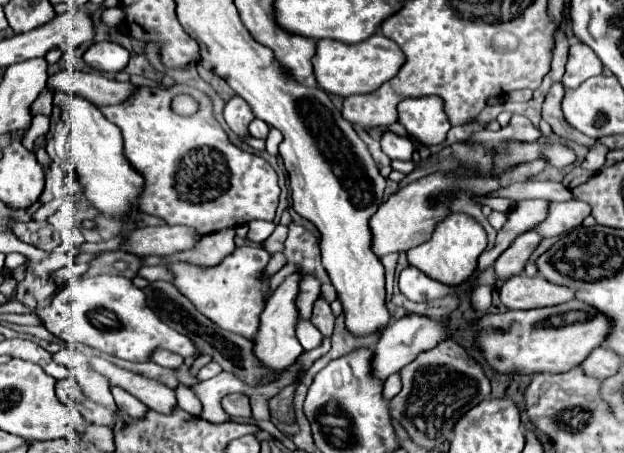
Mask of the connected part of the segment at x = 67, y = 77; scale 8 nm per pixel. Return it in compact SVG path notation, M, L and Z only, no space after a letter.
M60 71L48 79L48 85L56 91L78 93L94 105L116 105L136 89L132 83L118 83L100 73L82 73L82 71Z

